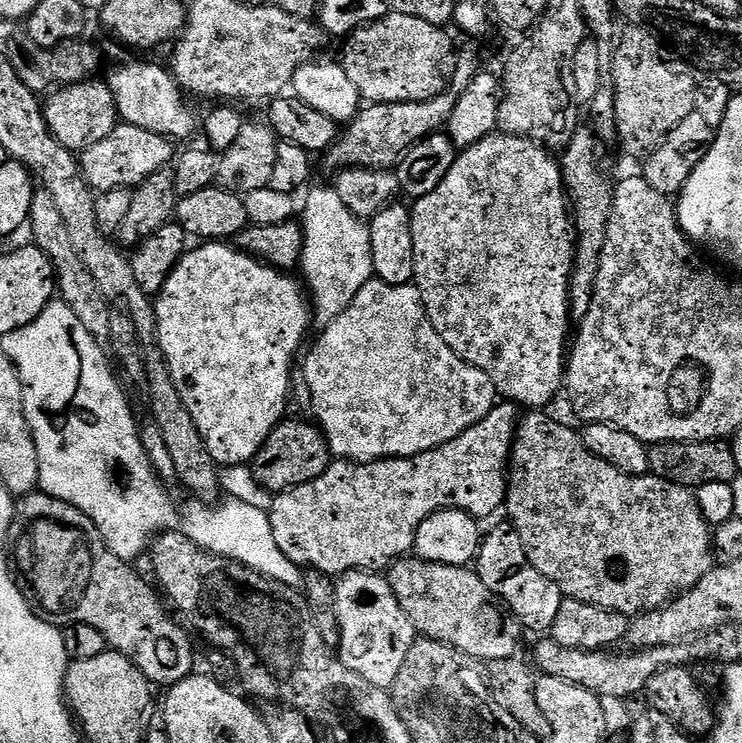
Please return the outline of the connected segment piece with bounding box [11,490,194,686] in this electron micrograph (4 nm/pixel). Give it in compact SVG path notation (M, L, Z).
M39 490L29 492L15 501L11 531L24 532L14 540L14 568L39 615L60 626L94 626L94 630L106 638L109 649L122 653L127 660L134 662L134 666L138 666L138 670L153 685L171 686L193 675L192 644L187 634L168 617L164 609L165 601L158 595L157 589L151 583L148 585L132 569L129 561L118 559L104 545L94 522L86 518L82 510Z

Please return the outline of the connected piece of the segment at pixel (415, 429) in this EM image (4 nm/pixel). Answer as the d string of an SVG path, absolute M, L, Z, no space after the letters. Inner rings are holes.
M375 278L368 280L366 286L358 290L354 302L350 302L350 306L346 306L346 310L342 310L342 314L338 314L334 322L323 325L321 332L324 333L317 338L316 345L309 350L308 357L304 360L304 384L308 387L309 398L312 399L312 412L316 415L315 423L324 433L324 438L328 442L328 451L333 457L351 460L357 464L369 464L372 460L393 460L399 456L417 456L426 450L434 450L458 438L458 434L474 426L474 422L486 418L486 414L490 414L490 410L498 403L498 393L491 378L482 370L475 368L473 364L466 363L458 354L454 354L454 350L446 346L438 330L434 330L428 311L424 308L424 297L415 283L387 284Z

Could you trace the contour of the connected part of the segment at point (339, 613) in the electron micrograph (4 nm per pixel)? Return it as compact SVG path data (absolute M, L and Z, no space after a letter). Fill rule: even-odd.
M372 570L345 572L335 581L336 585L336 617L340 623L340 643L338 655L343 664L354 674L358 674L366 682L387 689L398 678L398 670L402 670L402 662L406 662L406 654L412 649L418 633L410 618L402 610L394 590L383 575Z

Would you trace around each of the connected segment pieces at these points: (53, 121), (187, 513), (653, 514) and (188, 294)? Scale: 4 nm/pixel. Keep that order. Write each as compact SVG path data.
M96 78L91 82L55 89L47 99L42 104L46 126L67 152L82 154L90 146L102 142L102 138L106 138L116 129L118 117L114 94L103 79Z
M229 498L215 506L205 506L200 502L192 503L196 504L188 504L184 508L182 531L191 538L193 544L205 552L225 556L227 560L237 560L239 564L253 568L258 574L269 576L270 579L283 584L296 586L301 583L301 569L294 562L290 562L290 558L286 558L286 554L278 550L278 542L274 542L267 511Z
M532 410L527 413L528 416L519 421L518 427L516 429L516 435L512 437L512 454L510 457L510 467L508 469L508 494L506 497L506 513L510 519L511 527L516 529L518 538L522 538L522 546L526 550L526 558L534 566L534 570L538 570L538 574L546 574L546 578L550 578L550 582L554 582L560 587L560 591L564 593L565 597L569 600L577 600L578 602L586 602L587 604L593 604L599 608L605 608L611 612L620 612L626 617L637 616L639 612L649 612L655 608L661 608L663 604L668 603L669 600L682 595L684 592L688 592L695 586L697 582L703 578L707 572L709 572L712 567L714 567L714 557L712 555L712 532L710 531L710 525L707 520L705 520L703 514L700 512L699 506L696 504L696 497L694 495L693 489L683 488L678 486L674 482L666 482L662 478L647 474L645 476L631 476L628 473L624 473L620 469L616 469L614 466L610 466L610 462L606 462L602 458L598 458L594 454L590 454L586 450L581 433L576 432L572 428L567 428L564 424L559 424L556 420L551 420L550 417L544 416L548 414L541 414L539 411Z
M204 242L191 250L185 251L184 256L176 263L176 268L166 278L164 288L154 300L154 316L156 312L155 343L160 346L160 353L164 356L166 374L176 387L184 408L190 412L198 434L204 440L206 450L211 454L217 465L247 465L256 452L266 442L266 438L285 419L284 411L288 408L288 383L292 380L292 359L308 332L310 324L310 304L306 299L305 289L299 279L291 280L287 271L280 271L262 260L249 255L240 248L228 242Z

